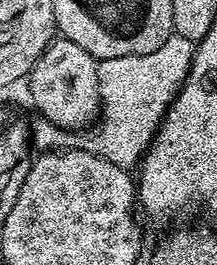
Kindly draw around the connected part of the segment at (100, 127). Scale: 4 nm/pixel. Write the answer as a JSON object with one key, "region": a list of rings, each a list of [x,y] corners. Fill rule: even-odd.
{"region":[[[171,36],[156,48],[156,52],[101,59],[98,83],[102,109],[96,125],[85,131],[86,139],[80,142],[81,149],[101,154],[104,160],[133,171],[150,149],[166,109],[174,103],[178,89],[185,82],[195,49],[196,44],[192,40]]]}

